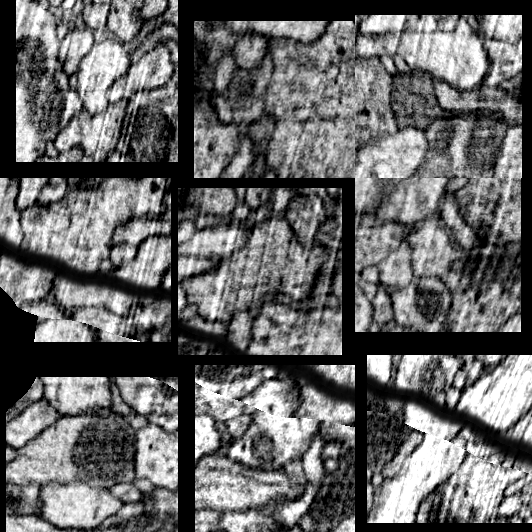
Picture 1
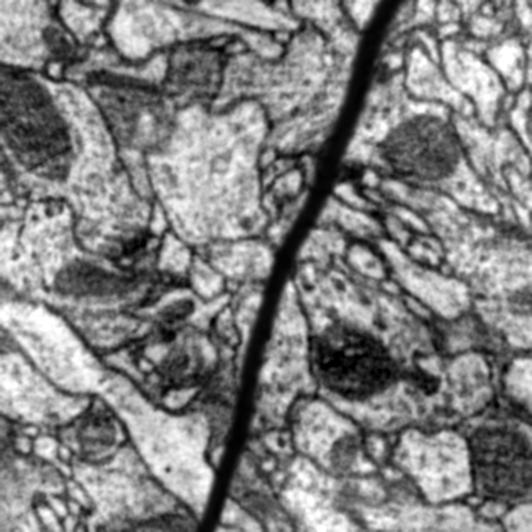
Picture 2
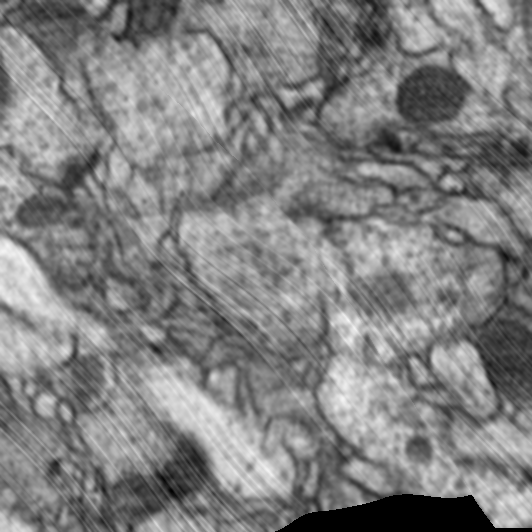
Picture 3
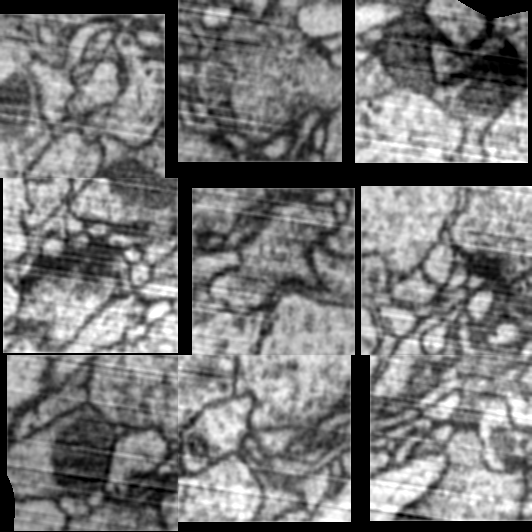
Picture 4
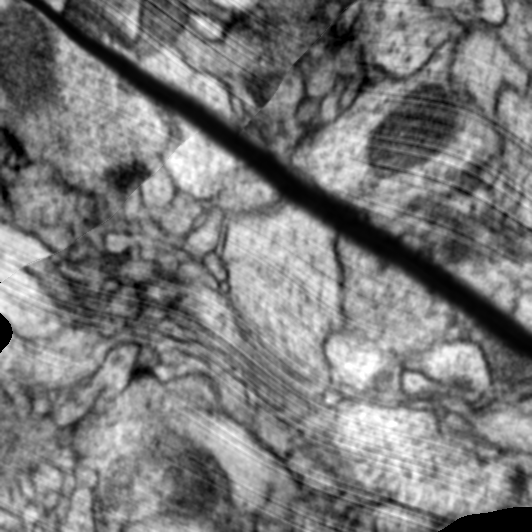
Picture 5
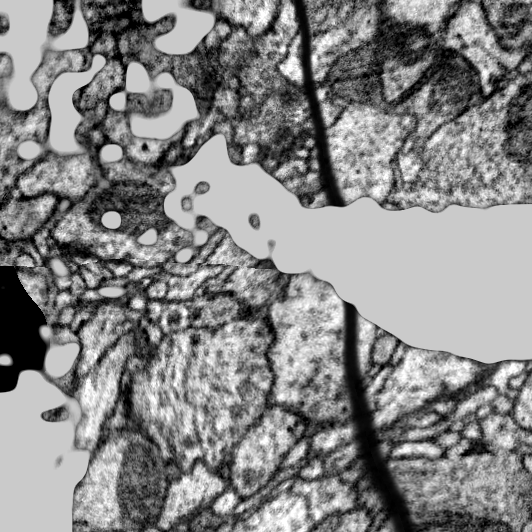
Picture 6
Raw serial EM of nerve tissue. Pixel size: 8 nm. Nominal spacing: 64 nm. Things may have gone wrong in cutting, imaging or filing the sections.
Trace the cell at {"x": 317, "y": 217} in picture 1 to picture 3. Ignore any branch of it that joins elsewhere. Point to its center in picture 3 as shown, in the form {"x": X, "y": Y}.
{"x": 256, "y": 120}

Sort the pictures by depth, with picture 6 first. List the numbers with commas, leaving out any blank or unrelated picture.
6, 5, 4, 3, 2, 1

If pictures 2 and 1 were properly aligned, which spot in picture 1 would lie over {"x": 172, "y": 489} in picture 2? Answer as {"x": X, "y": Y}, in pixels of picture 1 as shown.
{"x": 440, "y": 473}

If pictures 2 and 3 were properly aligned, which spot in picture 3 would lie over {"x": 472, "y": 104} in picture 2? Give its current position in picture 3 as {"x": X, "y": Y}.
{"x": 468, "y": 48}

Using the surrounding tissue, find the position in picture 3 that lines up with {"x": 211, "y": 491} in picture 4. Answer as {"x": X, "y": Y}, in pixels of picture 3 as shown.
{"x": 364, "y": 381}

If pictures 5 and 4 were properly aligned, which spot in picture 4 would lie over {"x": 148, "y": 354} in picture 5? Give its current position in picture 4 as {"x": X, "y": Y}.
{"x": 460, "y": 412}

